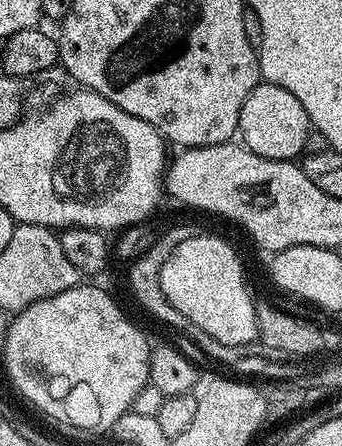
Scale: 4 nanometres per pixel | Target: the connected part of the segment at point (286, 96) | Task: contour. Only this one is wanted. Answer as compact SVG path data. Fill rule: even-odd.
M260 81L253 93L245 97L245 105L241 105L238 138L243 146L266 159L298 160L304 154L306 137L312 130L305 105L289 89L281 89L281 85Z

